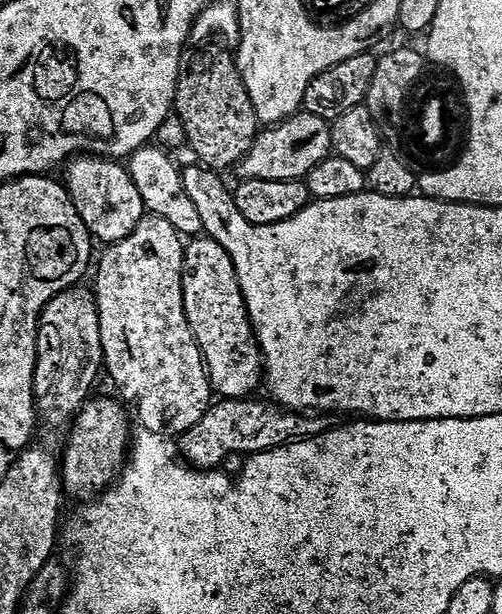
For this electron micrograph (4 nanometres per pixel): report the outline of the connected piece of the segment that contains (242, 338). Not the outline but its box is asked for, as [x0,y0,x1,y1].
[183,236,265,400]

